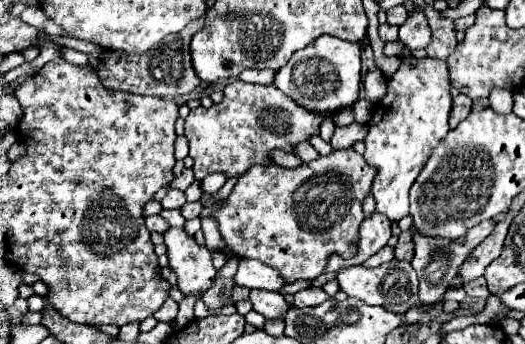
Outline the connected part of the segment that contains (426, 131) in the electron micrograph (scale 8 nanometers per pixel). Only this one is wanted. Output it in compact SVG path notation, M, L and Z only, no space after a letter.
M439 59L417 61L415 67L401 63L401 69L387 83L387 95L375 107L369 121L369 133L365 137L365 161L377 171L371 187L371 195L377 201L377 211L391 221L399 221L409 215L409 189L431 151L449 133L449 73L447 63Z

